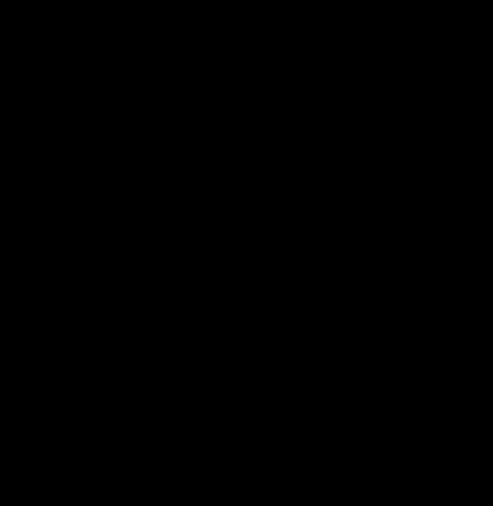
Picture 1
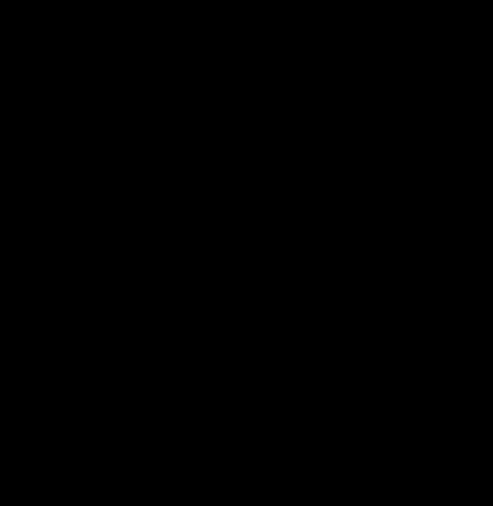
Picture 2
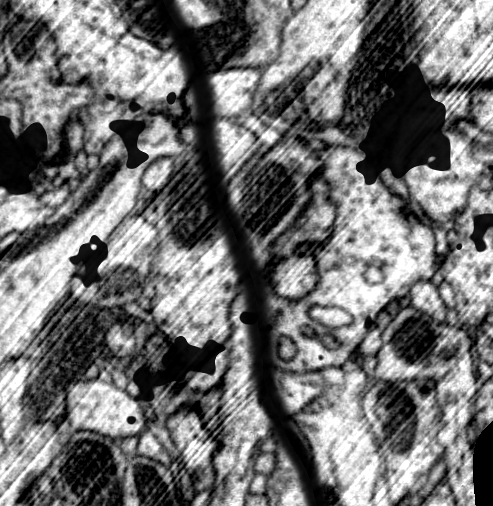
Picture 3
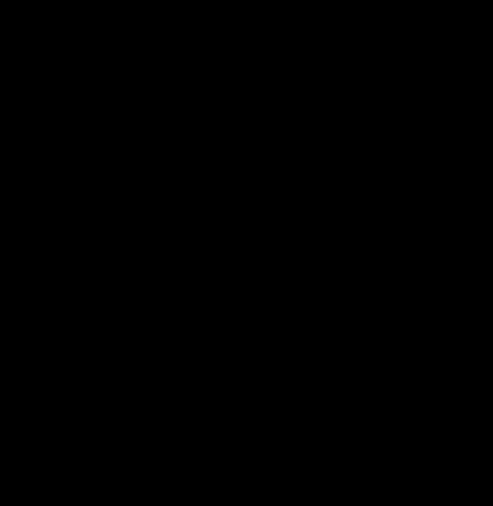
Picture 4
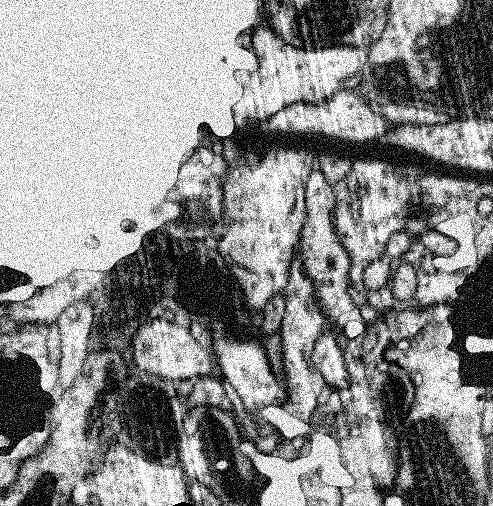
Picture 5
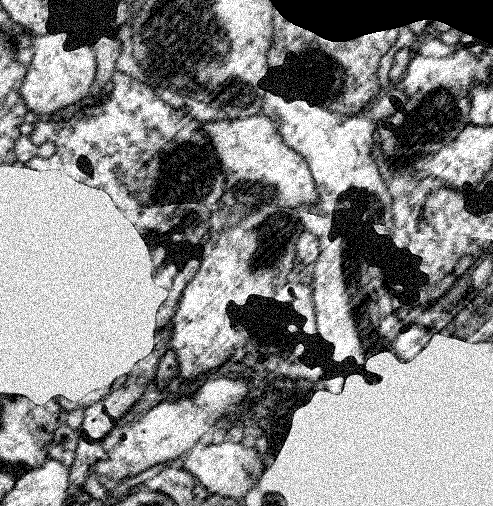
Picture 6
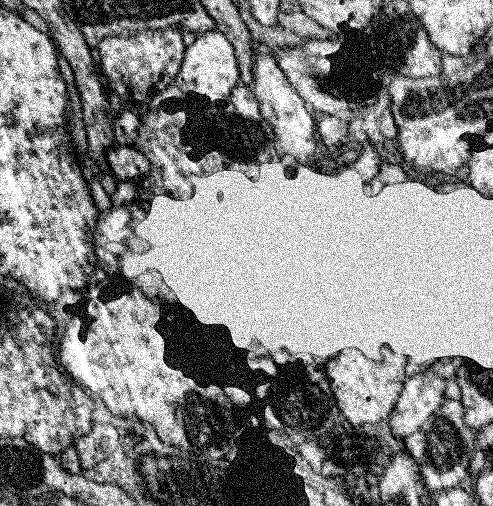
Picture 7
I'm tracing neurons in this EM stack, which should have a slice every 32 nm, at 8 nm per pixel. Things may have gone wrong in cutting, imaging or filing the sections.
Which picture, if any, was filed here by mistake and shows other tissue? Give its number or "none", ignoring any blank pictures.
7

